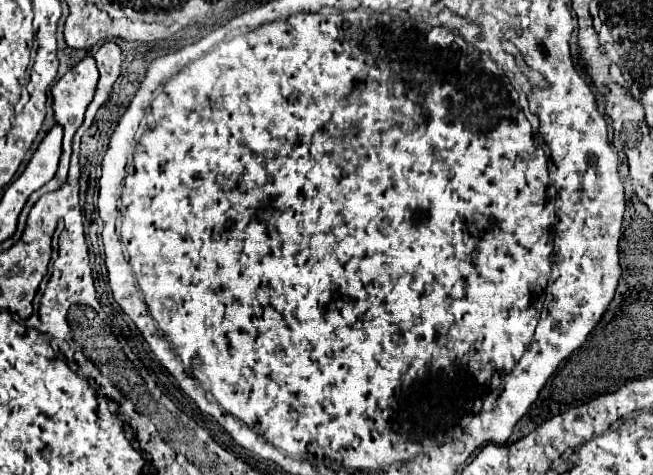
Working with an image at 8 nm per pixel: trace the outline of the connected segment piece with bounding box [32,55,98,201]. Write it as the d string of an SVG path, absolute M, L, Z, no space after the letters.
M92 55L84 57L76 67L72 67L64 77L58 79L58 83L52 87L52 107L54 107L54 117L56 121L64 127L64 141L62 141L62 157L60 157L60 167L52 179L52 183L46 183L40 191L36 191L36 201L44 195L44 193L50 193L50 191L56 191L60 185L66 183L66 177L68 177L68 163L70 163L70 153L72 153L72 137L74 133L78 131L78 127L82 125L84 121L84 111L88 107L88 103L94 99L94 91L96 91L96 85L98 85L98 71L96 71L96 61Z

